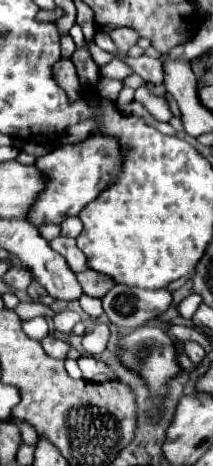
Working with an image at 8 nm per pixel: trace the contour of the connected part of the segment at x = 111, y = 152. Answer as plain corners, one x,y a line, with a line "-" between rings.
88,136
82,144
60,146
50,154
40,156
36,160
36,166
42,168
42,172
50,172
50,184
46,184
46,192
42,192
42,196
38,196
38,204
34,204
34,212
30,212
30,216
26,216
26,218
30,218
36,228
40,228
42,224
60,224
66,216
78,216
80,210
90,200
94,200
102,192
102,188
106,188
110,184
110,180
116,176
116,172
120,168
118,162
122,162
122,154
118,154
118,152
122,152
122,150
114,138

